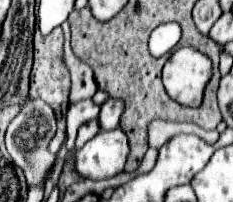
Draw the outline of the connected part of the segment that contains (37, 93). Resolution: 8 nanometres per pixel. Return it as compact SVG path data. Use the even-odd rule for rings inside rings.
M52 32L48 36L34 36L34 64L32 64L32 74L30 74L30 90L28 90L28 98L30 100L44 100L46 104L50 104L50 108L56 114L58 120L58 132L54 136L54 140L50 142L50 150L58 152L60 146L66 140L66 108L68 108L68 72L66 66L60 60L60 46L62 40L52 40L52 36L60 36L62 32ZM58 44L58 46L56 46Z

